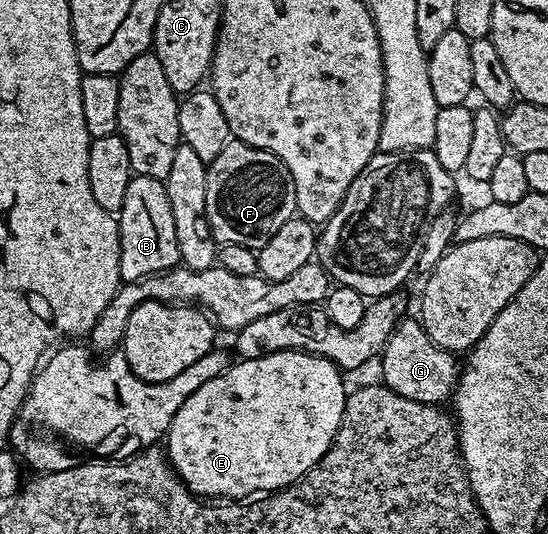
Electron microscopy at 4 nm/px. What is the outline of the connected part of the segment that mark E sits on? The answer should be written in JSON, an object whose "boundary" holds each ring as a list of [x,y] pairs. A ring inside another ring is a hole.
{"boundary":[[[278,351],[262,355],[258,359],[240,359],[229,364],[227,371],[218,375],[218,379],[210,379],[210,383],[198,387],[198,391],[194,391],[194,395],[190,395],[190,399],[186,399],[182,407],[178,407],[178,415],[174,415],[174,423],[170,423],[166,434],[166,452],[172,468],[176,470],[184,486],[201,499],[248,499],[253,495],[267,495],[277,489],[287,489],[320,463],[322,455],[326,455],[336,438],[336,432],[342,423],[346,396],[344,381],[340,376],[341,370],[330,359],[302,351]]]}

